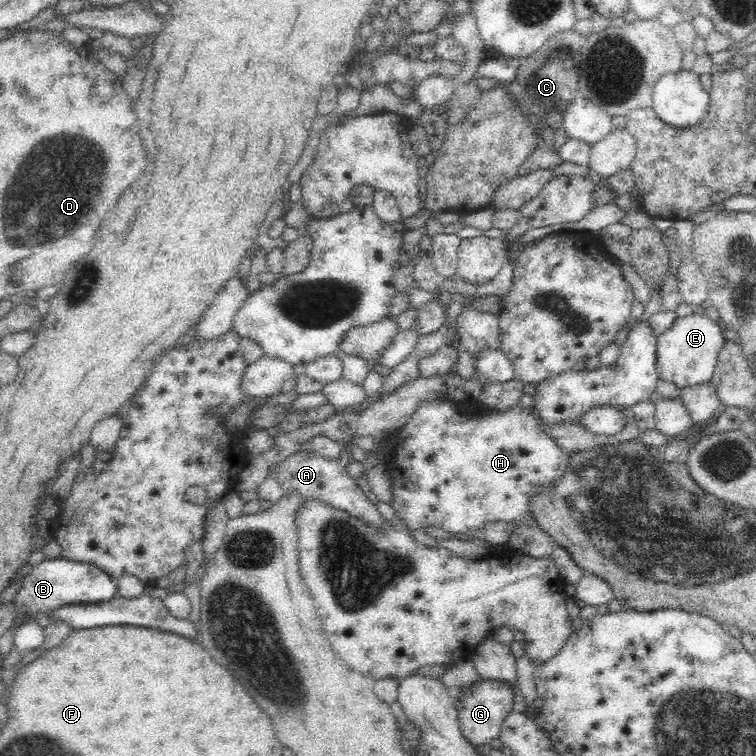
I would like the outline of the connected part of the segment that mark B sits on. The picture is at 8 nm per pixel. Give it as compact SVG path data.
M58 557L56 559L44 559L39 564L28 567L21 577L16 590L16 596L12 601L14 605L14 622L35 622L36 616L48 616L52 620L52 614L58 608L108 601L118 595L116 592L116 580L108 576L103 570L93 564L82 564Z

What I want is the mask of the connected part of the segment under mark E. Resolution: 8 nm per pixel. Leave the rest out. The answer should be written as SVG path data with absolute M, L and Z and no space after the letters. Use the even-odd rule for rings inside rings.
M702 313L674 317L672 326L655 338L655 365L659 382L682 389L710 381L718 351L726 340L722 337L720 327L719 322L714 322Z

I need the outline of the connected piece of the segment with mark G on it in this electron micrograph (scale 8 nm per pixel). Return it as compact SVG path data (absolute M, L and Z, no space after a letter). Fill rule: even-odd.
M487 680L480 682L472 694L460 696L457 702L458 720L460 730L470 744L481 746L490 743L494 738L499 738L502 724L506 716L513 710L514 704L514 687L508 681Z

